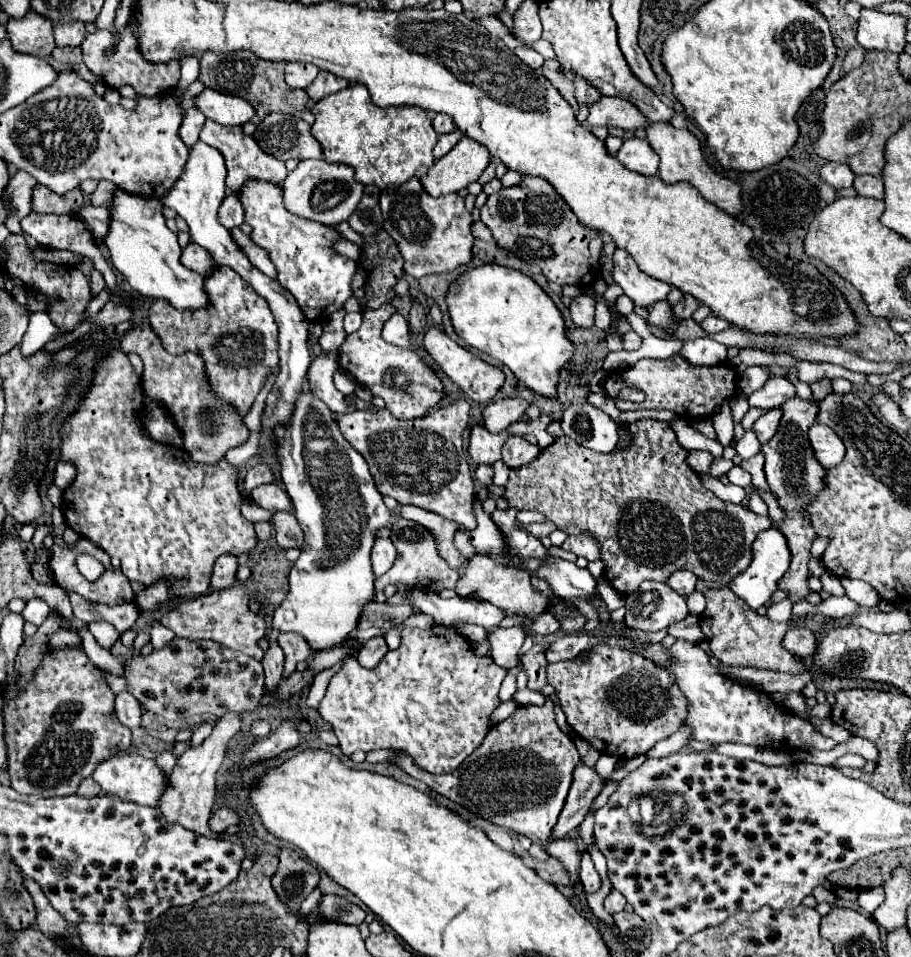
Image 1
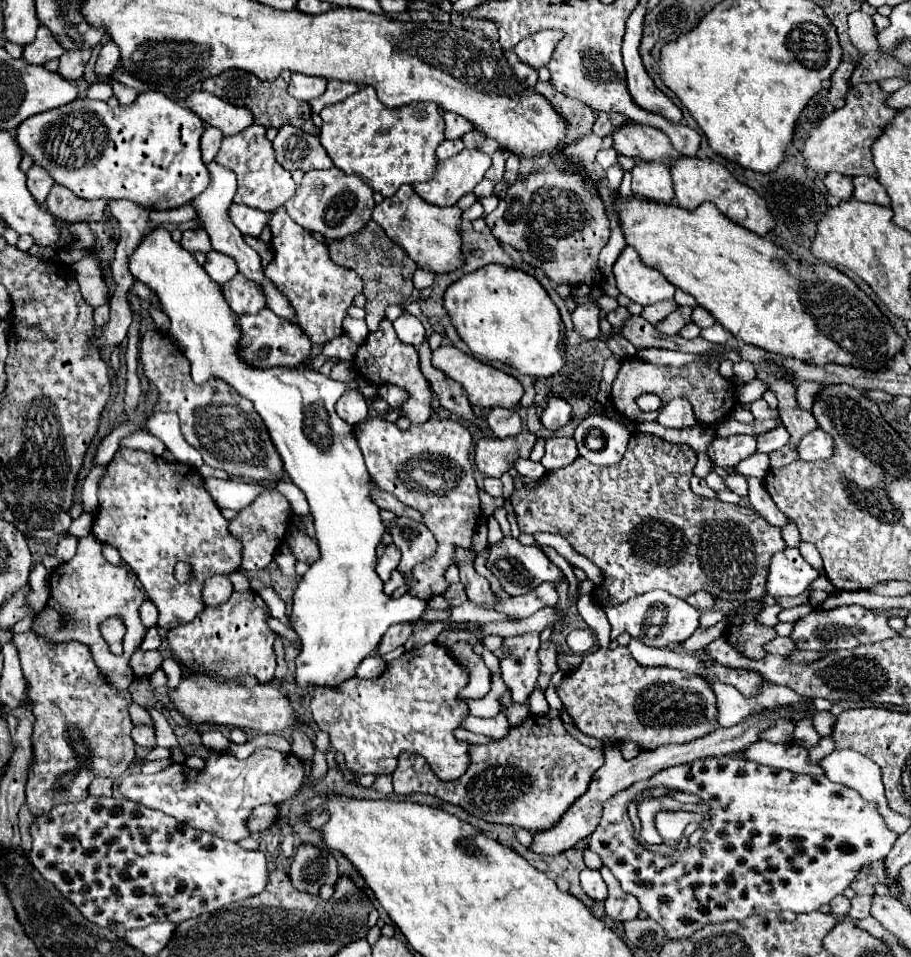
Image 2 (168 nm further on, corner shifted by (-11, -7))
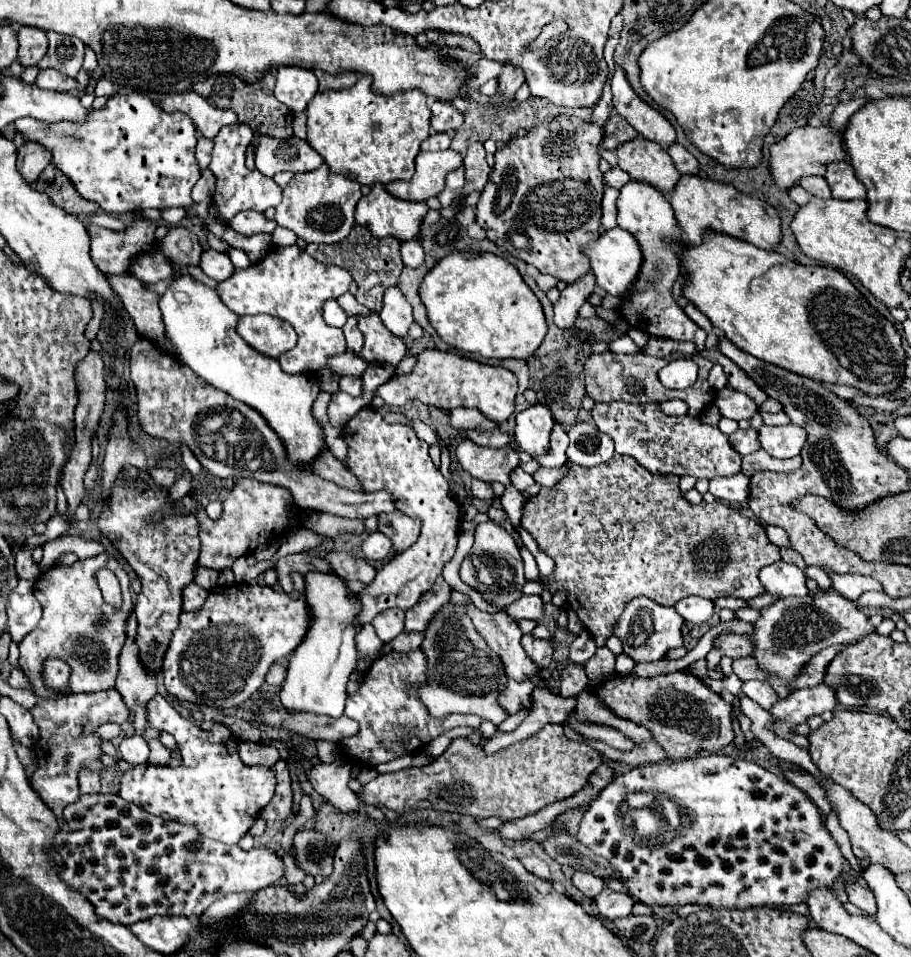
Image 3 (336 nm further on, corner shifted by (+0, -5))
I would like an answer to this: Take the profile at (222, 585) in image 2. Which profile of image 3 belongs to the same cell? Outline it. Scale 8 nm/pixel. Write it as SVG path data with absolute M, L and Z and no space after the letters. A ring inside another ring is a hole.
M196 583L186 585L186 589L182 593L182 611L198 611L204 605L206 597L208 597L206 589L198 587Z

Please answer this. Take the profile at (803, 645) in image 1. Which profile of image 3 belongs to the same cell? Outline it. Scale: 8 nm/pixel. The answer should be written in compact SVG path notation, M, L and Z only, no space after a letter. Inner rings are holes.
M736 633L734 635L722 635L722 637L714 639L712 649L706 655L706 661L708 661L710 669L716 669L724 655L728 655L732 659L734 657L748 657L748 655L752 655L752 651L754 651L754 645L750 645L746 635L736 635Z

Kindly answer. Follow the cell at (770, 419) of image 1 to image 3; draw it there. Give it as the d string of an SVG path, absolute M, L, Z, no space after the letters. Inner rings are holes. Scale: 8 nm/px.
M738 429L730 435L730 445L740 453L740 455L750 455L760 449L758 445L758 433L756 429Z

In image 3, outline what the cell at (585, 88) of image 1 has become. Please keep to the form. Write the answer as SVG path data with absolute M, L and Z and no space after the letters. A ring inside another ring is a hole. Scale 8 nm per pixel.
M612 115L604 127L606 127L606 139L602 145L604 145L604 149L610 149L610 151L614 151L614 149L618 149L618 145L638 137L636 129L632 129L626 123L626 119L620 115Z

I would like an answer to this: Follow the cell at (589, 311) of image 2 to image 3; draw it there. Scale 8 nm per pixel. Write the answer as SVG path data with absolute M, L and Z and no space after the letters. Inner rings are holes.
M588 273L586 277L578 279L574 285L568 285L560 293L560 299L554 303L554 323L560 329L574 325L574 321L578 317L578 309L586 301L586 297L592 293L594 285L596 285L596 281L594 281L592 273Z

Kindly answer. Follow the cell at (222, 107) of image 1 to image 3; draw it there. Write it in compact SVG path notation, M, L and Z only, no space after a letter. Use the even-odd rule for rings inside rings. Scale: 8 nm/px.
M178 93L178 95L168 95L160 101L160 107L166 111L166 113L186 113L200 135L212 139L218 135L218 131L224 127L224 125L230 125L230 123L236 123L236 117L234 113L230 111L220 111L220 109L214 109L212 105L208 105L198 93Z

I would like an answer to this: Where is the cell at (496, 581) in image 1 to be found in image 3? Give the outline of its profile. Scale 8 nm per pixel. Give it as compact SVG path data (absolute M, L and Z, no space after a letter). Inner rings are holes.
M522 595L518 601L506 607L506 613L514 619L534 619L540 621L544 617L544 603L538 595Z

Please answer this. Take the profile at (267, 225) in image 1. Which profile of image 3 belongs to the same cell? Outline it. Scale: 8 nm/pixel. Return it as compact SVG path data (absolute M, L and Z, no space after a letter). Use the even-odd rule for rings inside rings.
M292 245L276 247L276 253L268 253L262 261L252 263L246 269L236 269L234 277L222 281L216 291L220 299L238 315L268 313L288 321L298 335L298 343L294 349L278 357L280 367L292 375L316 375L318 371L328 369L330 357L346 353L342 329L330 327L322 319L322 303L326 299L336 299L342 293L346 293L350 281L352 277L350 273L346 273L346 269L320 265L306 251Z

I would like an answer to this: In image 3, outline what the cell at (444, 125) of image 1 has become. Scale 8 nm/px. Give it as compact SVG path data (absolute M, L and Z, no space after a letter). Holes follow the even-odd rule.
M434 101L432 105L432 131L452 133L464 123L464 115L450 101Z

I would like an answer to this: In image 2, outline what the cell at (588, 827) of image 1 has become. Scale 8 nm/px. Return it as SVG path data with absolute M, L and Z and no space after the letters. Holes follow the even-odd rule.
M604 865L600 873L605 883L607 883L607 887L609 887L609 897L605 899L605 911L607 911L607 915L613 921L635 919L637 913L639 913L637 899L621 889L621 885L617 883L617 879L615 879L607 866Z

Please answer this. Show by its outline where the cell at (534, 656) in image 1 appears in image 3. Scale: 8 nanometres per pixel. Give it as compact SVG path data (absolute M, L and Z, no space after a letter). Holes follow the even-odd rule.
M524 635L522 637L522 647L532 657L532 661L538 661L538 665L542 665L542 669L550 667L552 653L554 653L552 641L544 641L544 639L536 639L532 635Z

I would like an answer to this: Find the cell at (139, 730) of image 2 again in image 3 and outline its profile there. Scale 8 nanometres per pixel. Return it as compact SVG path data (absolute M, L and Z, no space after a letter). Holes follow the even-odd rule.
M134 735L134 737L124 737L122 739L122 743L118 747L118 753L120 753L118 755L120 761L126 761L130 765L140 765L140 763L148 761L150 749L148 749L148 743L142 737Z

